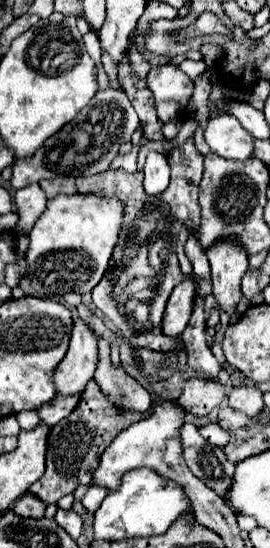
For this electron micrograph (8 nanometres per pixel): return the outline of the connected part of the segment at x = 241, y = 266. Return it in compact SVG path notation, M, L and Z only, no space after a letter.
M222 240L208 250L208 260L212 266L212 296L218 308L228 316L240 316L240 280L248 270L246 252L234 240Z

